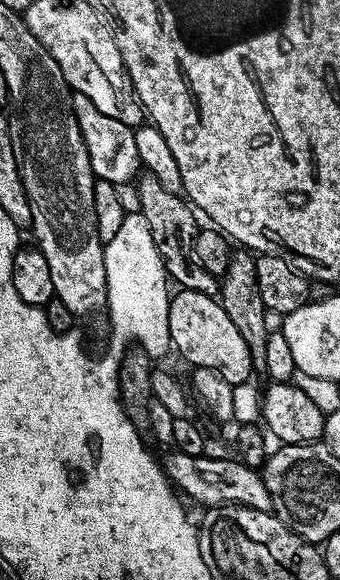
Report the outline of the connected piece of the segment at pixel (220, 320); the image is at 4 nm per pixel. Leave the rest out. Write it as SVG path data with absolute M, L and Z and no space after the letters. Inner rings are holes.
M180 289L178 293L179 295L176 293L172 297L169 308L169 332L174 353L179 353L185 361L191 362L192 367L200 366L217 372L231 386L240 386L242 382L248 381L252 377L251 362L253 362L249 344L245 344L245 340L241 340L241 332L237 332L233 320L229 320L229 316L225 316L225 308L222 304L210 294L185 289Z

